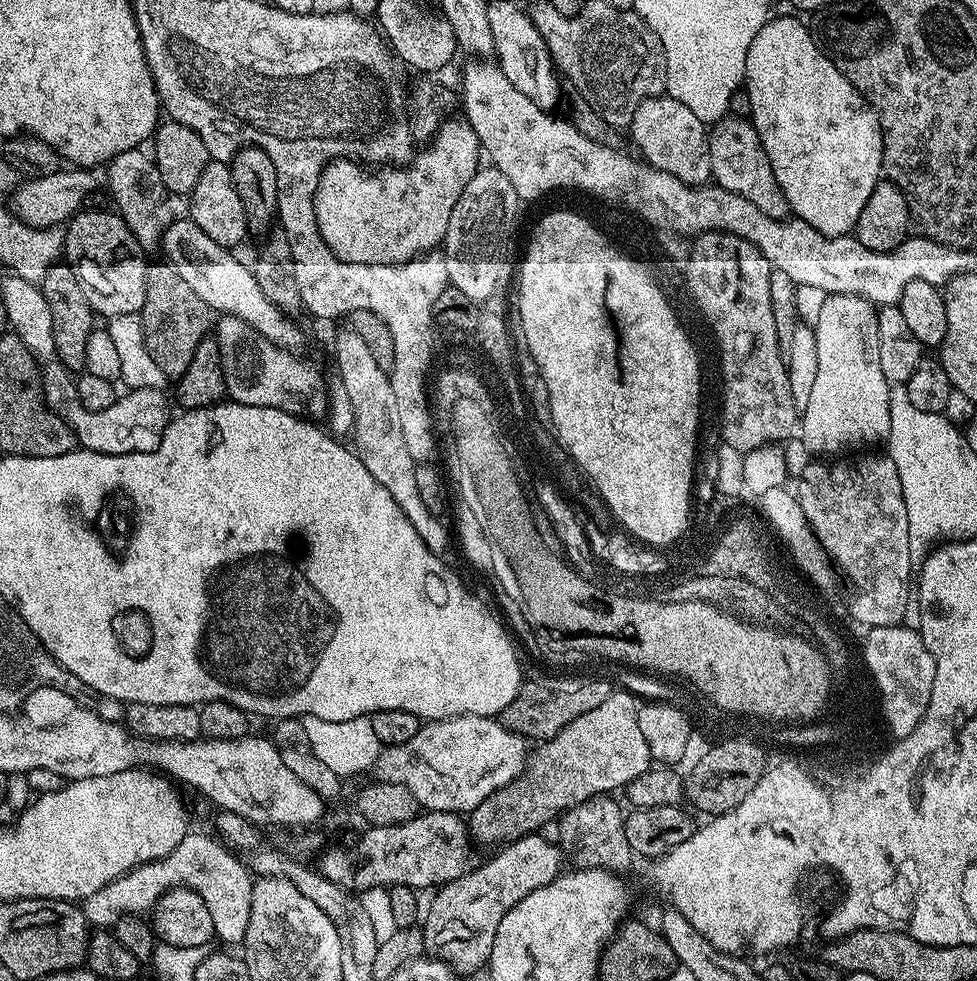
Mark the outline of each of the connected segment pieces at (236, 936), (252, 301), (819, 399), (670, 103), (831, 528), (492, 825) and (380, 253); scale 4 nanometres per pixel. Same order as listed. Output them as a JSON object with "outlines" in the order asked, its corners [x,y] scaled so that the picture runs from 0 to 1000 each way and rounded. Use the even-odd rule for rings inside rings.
{"outlines":[[[[197,846],[188,852],[186,858],[178,864],[174,872],[168,873],[165,877],[156,877],[154,880],[143,881],[130,889],[129,892],[123,893],[122,896],[115,900],[111,900],[104,907],[94,911],[92,915],[83,918],[82,925],[93,945],[108,948],[118,945],[128,934],[145,934],[149,932],[147,931],[149,929],[151,931],[157,929],[161,919],[174,906],[194,905],[199,906],[207,917],[211,919],[211,926],[219,938],[220,955],[233,962],[242,962],[244,964],[249,961],[255,944],[256,923],[259,919],[259,903],[261,901],[255,884],[251,880],[249,882],[245,877],[247,876],[236,865],[230,863],[220,851]]],[[[194,222],[175,225],[165,241],[164,251],[165,254],[168,253],[172,267],[179,271],[182,279],[193,288],[194,296],[220,319],[242,322],[252,327],[275,351],[282,354],[305,357],[303,355],[310,351],[310,338],[302,332],[302,327],[296,326],[293,320],[270,302],[262,287],[259,274],[254,269],[248,269],[236,254],[224,251],[219,243],[215,243]]],[[[853,298],[844,304],[841,316],[833,329],[837,349],[837,382],[829,410],[821,418],[817,428],[818,443],[823,443],[823,453],[831,461],[868,463],[871,457],[884,457],[887,453],[908,450],[911,438],[911,394],[903,372],[899,370],[899,324],[898,311],[874,300]]],[[[666,98],[657,104],[647,117],[646,135],[648,145],[655,150],[654,158],[668,171],[690,177],[690,181],[709,190],[721,190],[729,183],[724,148],[726,131],[690,99]]],[[[902,463],[902,465],[884,465],[881,469],[868,469],[872,467],[852,467],[849,473],[827,473],[819,481],[819,490],[813,496],[813,505],[819,511],[821,524],[831,537],[831,545],[837,549],[840,559],[843,560],[849,572],[856,575],[864,582],[866,590],[872,594],[872,617],[868,624],[877,632],[884,636],[885,641],[898,640],[899,638],[915,638],[924,636],[927,618],[931,614],[929,608],[929,594],[936,591],[936,573],[931,569],[931,532],[927,532],[927,508],[923,504],[923,491],[919,487],[919,479],[915,475],[912,465]]],[[[631,703],[620,712],[620,716],[608,720],[596,732],[588,732],[583,740],[579,740],[567,752],[556,755],[553,762],[541,770],[536,786],[530,793],[526,793],[514,805],[502,809],[497,818],[489,818],[489,822],[478,833],[477,839],[484,857],[491,860],[508,860],[515,862],[524,857],[544,852],[557,846],[561,839],[589,824],[592,820],[599,820],[607,811],[629,808],[629,803],[642,804],[643,798],[662,783],[668,782],[669,776],[665,769],[665,760],[661,760],[661,751],[653,740],[653,719],[651,710],[646,705]]],[[[474,120],[455,122],[454,127],[449,130],[435,151],[438,151],[435,155],[427,154],[424,162],[417,169],[393,169],[388,173],[378,173],[376,170],[369,169],[365,164],[349,161],[332,170],[332,176],[328,179],[325,194],[321,202],[321,214],[323,215],[325,234],[334,247],[334,251],[338,251],[338,255],[346,264],[359,269],[415,269],[416,266],[425,265],[426,262],[449,254],[453,250],[454,240],[461,230],[461,218],[465,218],[465,210],[469,206],[473,194],[477,194],[477,186],[481,186],[481,181],[485,181],[485,177],[492,170],[491,159],[493,163],[493,152],[489,137],[485,137],[485,133],[479,126],[479,123]]]]}

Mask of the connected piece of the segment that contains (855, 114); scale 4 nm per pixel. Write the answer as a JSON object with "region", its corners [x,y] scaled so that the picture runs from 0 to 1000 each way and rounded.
{"region":[[[791,15],[776,31],[776,36],[772,38],[772,43],[768,43],[768,51],[764,55],[764,71],[762,72],[760,89],[765,90],[768,96],[768,112],[770,120],[768,125],[776,137],[780,149],[784,153],[784,161],[788,161],[788,169],[792,173],[792,181],[796,181],[796,190],[805,202],[810,219],[817,224],[823,224],[833,234],[837,234],[843,241],[866,241],[875,233],[878,226],[878,218],[882,218],[882,210],[886,210],[886,202],[895,194],[895,190],[903,182],[903,172],[905,166],[905,142],[901,136],[901,125],[897,119],[897,113],[884,103],[880,93],[869,84],[854,67],[854,63],[839,48],[832,30],[827,29],[819,20],[814,20],[811,16]]]}

